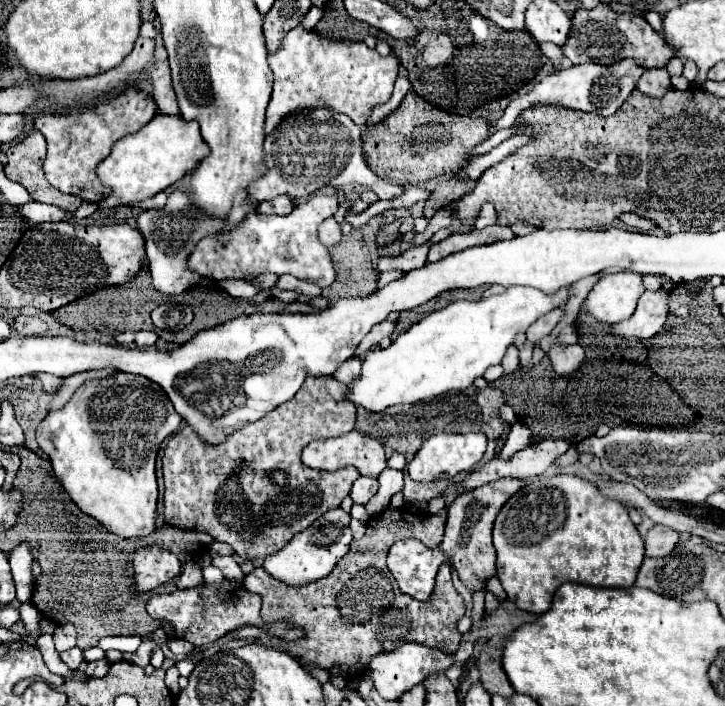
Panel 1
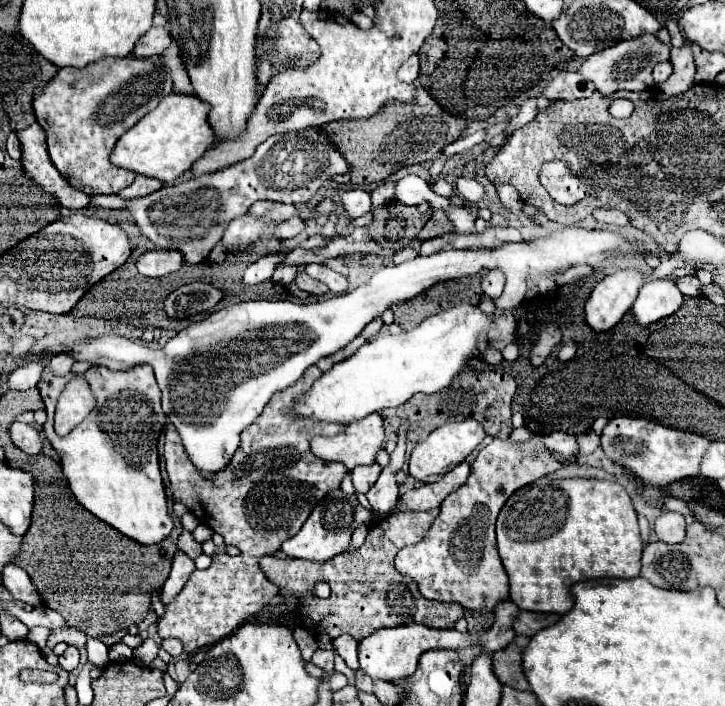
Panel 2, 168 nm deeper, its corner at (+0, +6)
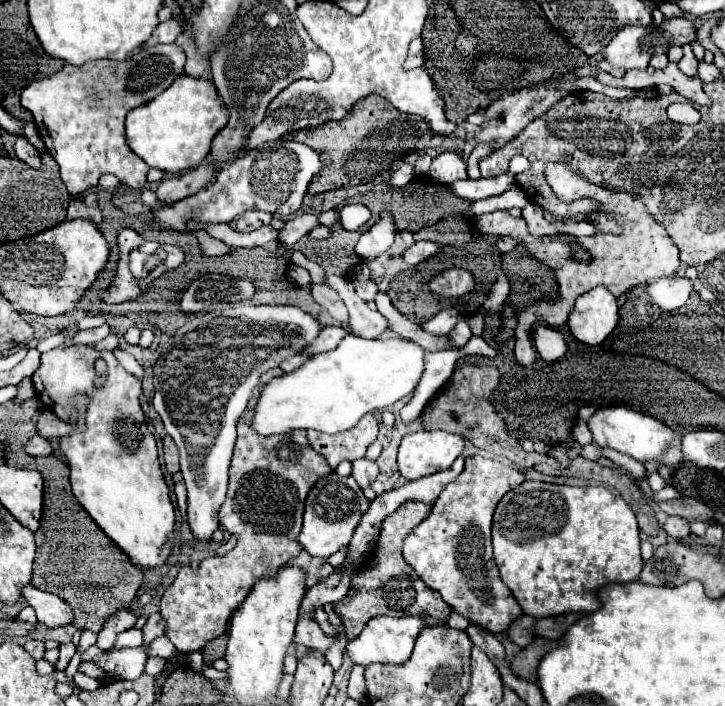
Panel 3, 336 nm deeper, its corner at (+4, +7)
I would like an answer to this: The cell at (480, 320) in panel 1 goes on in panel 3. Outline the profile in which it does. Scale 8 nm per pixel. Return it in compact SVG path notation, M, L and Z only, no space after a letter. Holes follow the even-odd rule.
M348 334L346 338L342 338L342 342L334 350L316 354L308 358L294 372L272 378L260 392L250 426L254 432L262 436L284 434L284 432L298 430L298 428L338 434L338 432L344 432L356 426L364 414L384 410L390 404L398 402L400 398L408 396L416 388L422 372L424 372L424 350L418 344L408 342L408 340L396 340L396 338L366 340L356 334Z

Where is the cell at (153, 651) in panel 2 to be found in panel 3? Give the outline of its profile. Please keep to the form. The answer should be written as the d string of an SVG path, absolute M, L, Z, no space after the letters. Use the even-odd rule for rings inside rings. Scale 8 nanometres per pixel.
M144 646L140 648L114 648L110 652L100 652L92 662L102 668L108 676L116 680L136 680L146 664Z

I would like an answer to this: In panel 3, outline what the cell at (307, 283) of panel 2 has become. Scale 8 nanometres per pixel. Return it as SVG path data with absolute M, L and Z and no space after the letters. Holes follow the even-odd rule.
M314 284L312 286L312 296L342 326L348 326L350 324L350 316L348 316L348 310L346 310L344 302L340 300L340 296L330 286L326 286L326 284Z

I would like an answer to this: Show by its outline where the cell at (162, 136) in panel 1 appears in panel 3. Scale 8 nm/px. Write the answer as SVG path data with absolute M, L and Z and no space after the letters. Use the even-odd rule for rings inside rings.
M182 74L152 102L134 108L126 116L126 140L134 154L148 166L164 172L182 172L196 168L206 160L212 138L222 130L222 126L226 126L226 122L228 110L218 96L214 82Z

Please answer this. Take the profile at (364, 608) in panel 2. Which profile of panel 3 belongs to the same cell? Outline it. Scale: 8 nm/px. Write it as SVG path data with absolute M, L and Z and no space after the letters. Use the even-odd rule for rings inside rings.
M410 500L410 502L404 502L394 514L390 514L382 522L382 532L380 532L380 538L376 542L378 566L358 572L356 578L354 578L354 582L360 584L358 594L352 600L346 598L344 604L336 604L334 606L342 614L342 622L346 626L348 640L356 638L362 632L362 628L366 626L366 622L370 618L378 616L378 614L390 614L390 616L430 614L430 616L436 616L440 622L448 620L452 608L442 600L442 596L438 592L434 592L432 588L424 586L420 576L410 568L410 564L402 556L402 542L404 542L406 534L410 534L410 530L414 526L418 526L428 516L428 512L430 512L428 504Z

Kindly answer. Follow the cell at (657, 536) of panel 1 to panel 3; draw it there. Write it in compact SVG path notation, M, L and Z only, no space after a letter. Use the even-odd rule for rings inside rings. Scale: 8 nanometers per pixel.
M668 516L668 520L662 524L662 528L670 538L676 538L676 540L682 540L690 534L688 520L680 518L680 516Z

